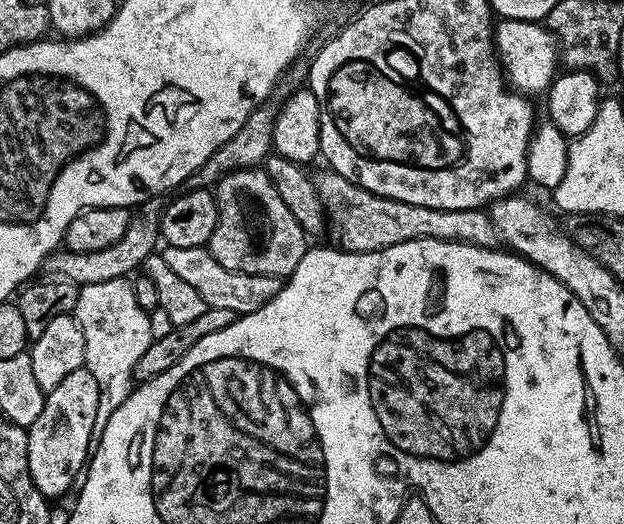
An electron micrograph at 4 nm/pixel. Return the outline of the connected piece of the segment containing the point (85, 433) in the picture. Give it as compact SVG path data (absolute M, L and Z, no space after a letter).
M86 367L70 371L70 375L66 375L58 387L47 390L42 415L38 415L27 430L30 479L44 498L62 496L85 472L90 457L88 444L94 428L98 395L98 383Z

